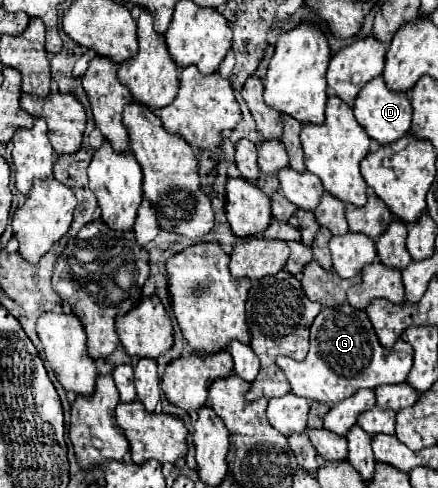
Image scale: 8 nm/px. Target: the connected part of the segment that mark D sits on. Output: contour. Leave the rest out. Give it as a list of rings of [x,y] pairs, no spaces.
[[[379,75],[371,79],[357,95],[353,105],[357,121],[365,127],[367,135],[377,143],[391,143],[403,137],[411,129],[411,101],[405,91],[393,91],[387,87],[385,79]]]

